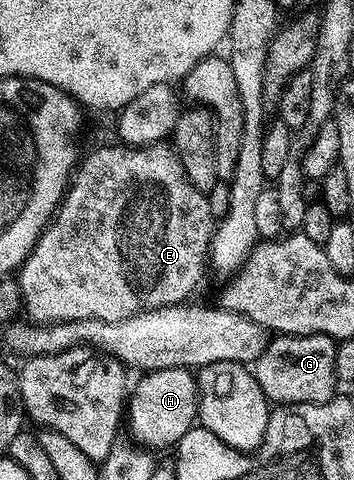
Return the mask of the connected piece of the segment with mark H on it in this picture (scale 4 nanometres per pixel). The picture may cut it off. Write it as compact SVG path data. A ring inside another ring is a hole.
M153 369L145 372L140 382L135 382L134 388L130 393L130 400L126 405L127 422L134 423L135 431L142 437L141 440L154 451L174 447L197 424L198 410L200 408L200 390L197 378L191 369Z

